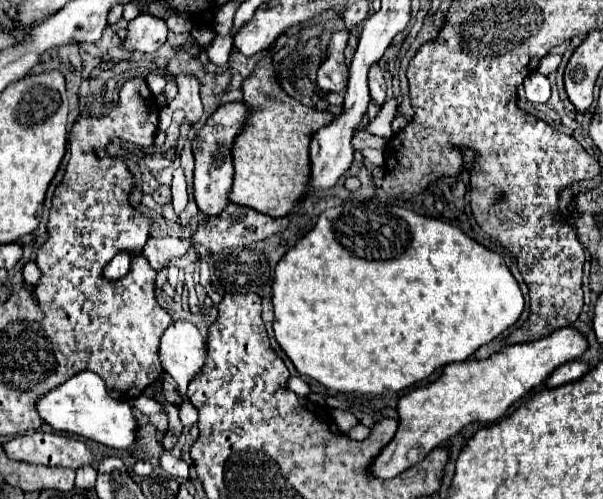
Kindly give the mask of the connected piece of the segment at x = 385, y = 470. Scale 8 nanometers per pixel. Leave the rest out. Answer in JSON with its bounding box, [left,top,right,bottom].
[369,327,587,479]

